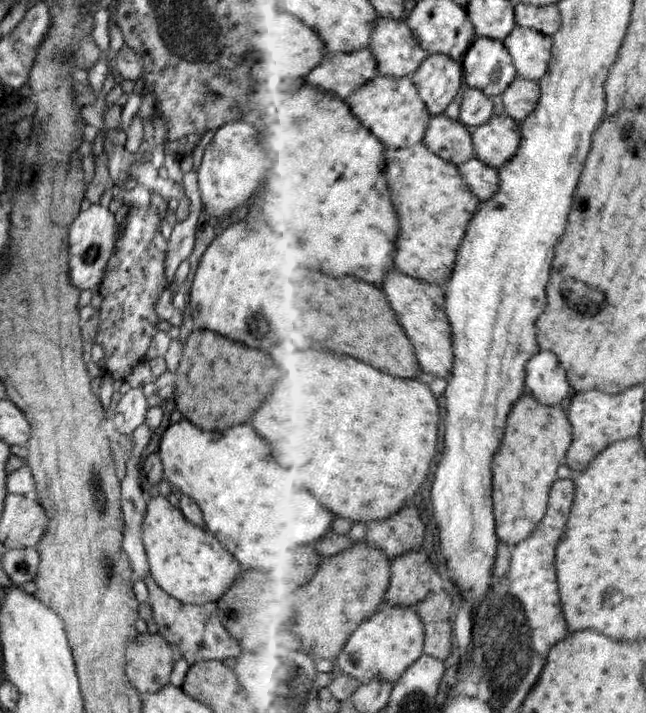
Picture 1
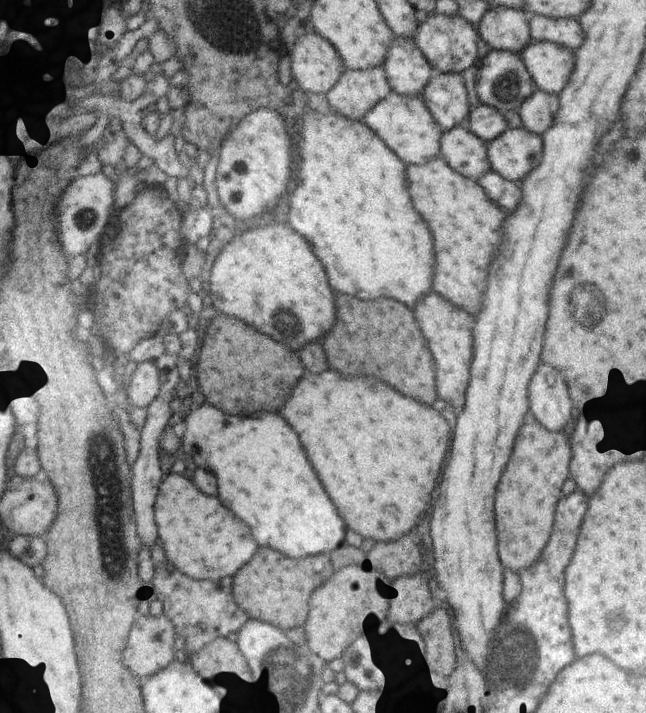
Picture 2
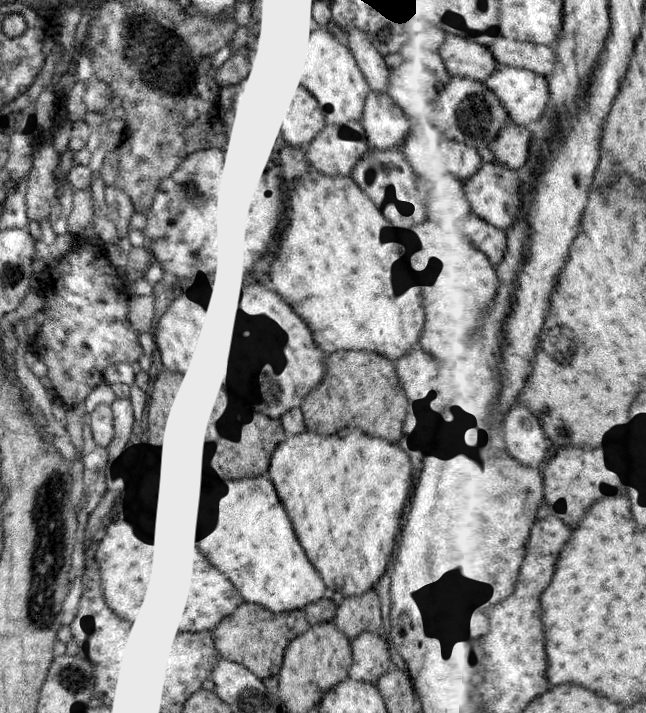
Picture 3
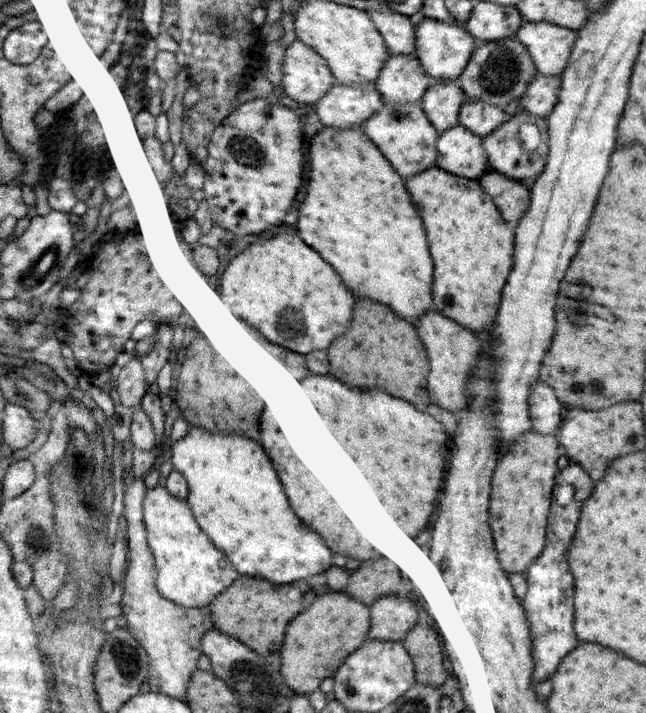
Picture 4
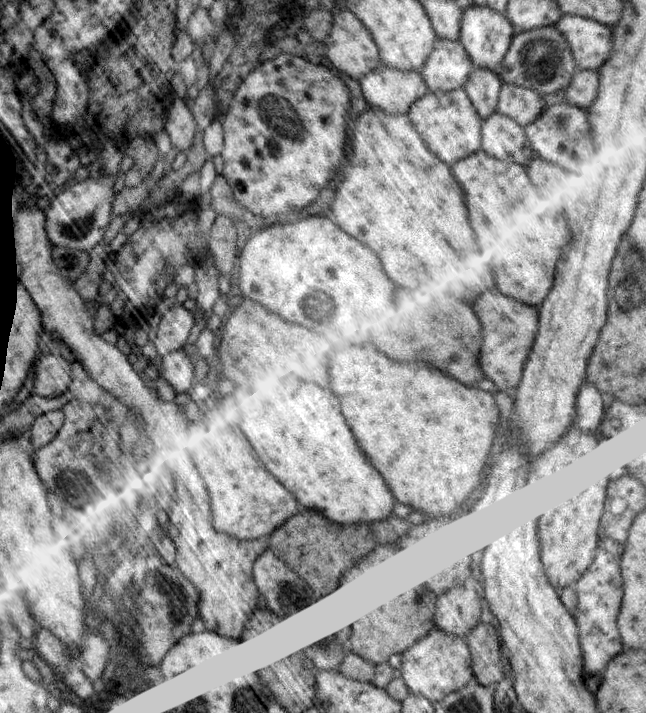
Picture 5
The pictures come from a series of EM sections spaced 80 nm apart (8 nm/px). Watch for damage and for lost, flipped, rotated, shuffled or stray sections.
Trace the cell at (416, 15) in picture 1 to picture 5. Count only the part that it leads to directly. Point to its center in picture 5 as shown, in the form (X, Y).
(488, 37)

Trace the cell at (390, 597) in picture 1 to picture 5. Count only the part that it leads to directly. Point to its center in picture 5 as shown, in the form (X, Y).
(459, 610)

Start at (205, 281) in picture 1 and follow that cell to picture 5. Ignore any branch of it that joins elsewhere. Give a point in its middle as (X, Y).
(317, 277)

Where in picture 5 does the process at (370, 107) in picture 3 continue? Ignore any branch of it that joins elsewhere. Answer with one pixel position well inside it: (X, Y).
(449, 68)

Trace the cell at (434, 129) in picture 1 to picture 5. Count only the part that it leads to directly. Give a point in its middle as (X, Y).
(502, 138)

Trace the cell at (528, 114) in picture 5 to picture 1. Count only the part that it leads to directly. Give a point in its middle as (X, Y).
(476, 109)

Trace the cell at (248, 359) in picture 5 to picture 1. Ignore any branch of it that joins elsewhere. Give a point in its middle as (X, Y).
(212, 383)

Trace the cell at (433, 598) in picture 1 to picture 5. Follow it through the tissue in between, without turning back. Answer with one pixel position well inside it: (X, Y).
(485, 644)

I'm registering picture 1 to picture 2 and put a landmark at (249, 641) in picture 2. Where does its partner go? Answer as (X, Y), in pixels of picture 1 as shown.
(243, 665)

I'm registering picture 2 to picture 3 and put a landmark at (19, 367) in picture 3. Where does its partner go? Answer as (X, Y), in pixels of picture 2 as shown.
(67, 318)

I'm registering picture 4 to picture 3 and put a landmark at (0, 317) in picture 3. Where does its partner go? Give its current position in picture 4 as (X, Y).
(35, 289)

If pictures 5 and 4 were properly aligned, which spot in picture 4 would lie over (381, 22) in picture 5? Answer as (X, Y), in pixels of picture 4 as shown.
(336, 49)

